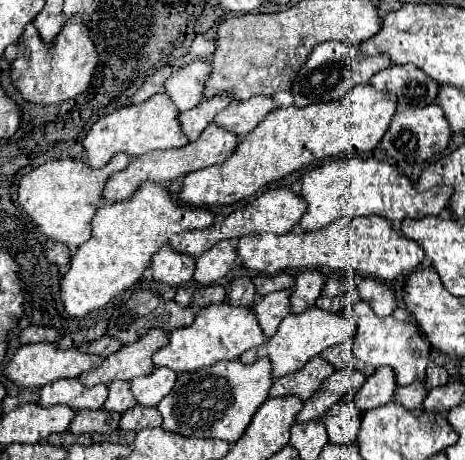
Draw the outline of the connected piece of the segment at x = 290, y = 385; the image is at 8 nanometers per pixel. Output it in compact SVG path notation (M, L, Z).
M316 356L314 360L310 360L310 364L306 364L306 368L290 374L290 376L282 376L276 378L274 388L272 388L272 396L300 396L304 402L320 388L322 380L326 380L336 368L326 362L324 358Z

